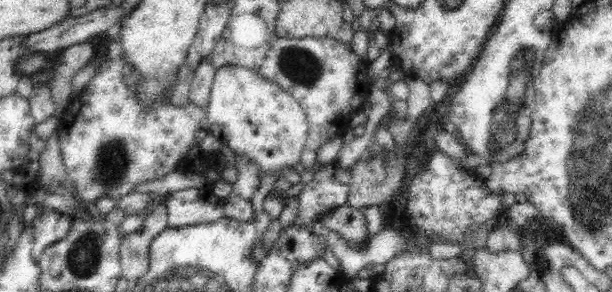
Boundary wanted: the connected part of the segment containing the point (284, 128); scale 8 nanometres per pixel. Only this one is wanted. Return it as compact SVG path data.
M225 65L219 67L210 89L208 108L206 109L210 134L213 134L221 143L235 154L242 154L258 165L261 173L279 173L284 167L294 168L301 159L308 139L309 126L307 116L289 92L279 85L259 76L251 69Z

